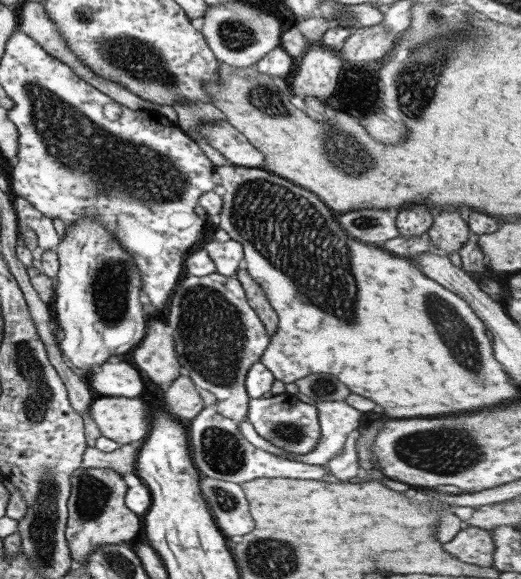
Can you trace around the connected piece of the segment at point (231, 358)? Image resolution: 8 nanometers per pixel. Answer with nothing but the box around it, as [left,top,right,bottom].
[165,272,270,424]

